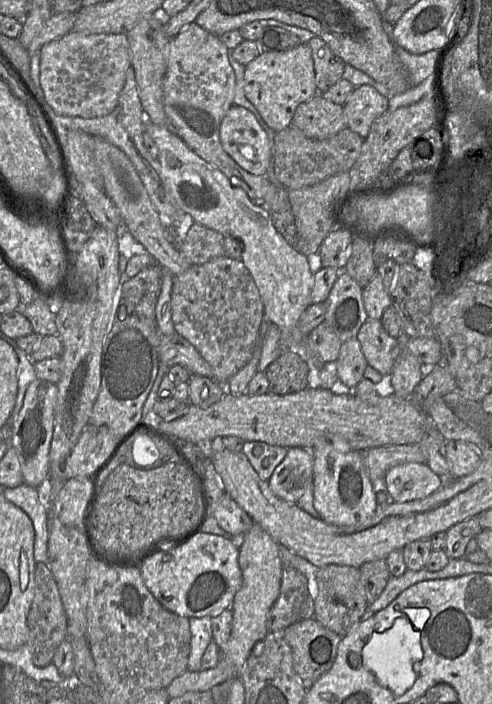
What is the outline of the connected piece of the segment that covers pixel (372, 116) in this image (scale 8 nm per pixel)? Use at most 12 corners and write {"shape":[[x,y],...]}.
{"shape":[[355,87],[343,105],[347,127],[366,138],[388,98]]}

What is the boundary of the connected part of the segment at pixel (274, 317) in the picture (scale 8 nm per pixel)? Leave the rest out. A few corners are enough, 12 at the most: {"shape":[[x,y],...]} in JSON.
{"shape":[[147,121],[161,179],[193,222],[241,242],[264,319],[310,305],[307,256],[172,129]]}

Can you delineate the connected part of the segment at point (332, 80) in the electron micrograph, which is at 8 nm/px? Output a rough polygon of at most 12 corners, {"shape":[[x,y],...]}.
{"shape":[[322,38],[307,44],[314,62],[318,93],[342,78],[345,63]]}

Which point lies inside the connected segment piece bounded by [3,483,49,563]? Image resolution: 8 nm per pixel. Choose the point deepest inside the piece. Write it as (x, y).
(30, 500)

